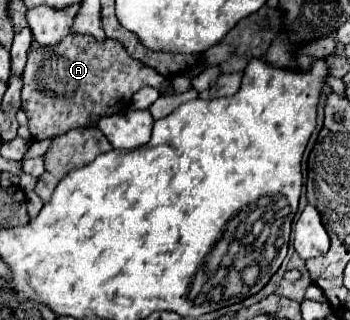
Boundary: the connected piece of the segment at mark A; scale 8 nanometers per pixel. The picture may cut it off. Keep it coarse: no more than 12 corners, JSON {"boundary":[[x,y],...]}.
{"boundary":[[33,41],[21,107],[43,141],[176,94],[121,43]]}

